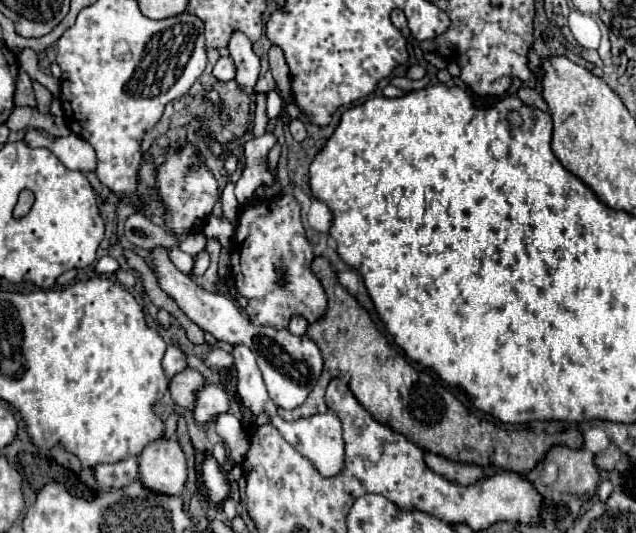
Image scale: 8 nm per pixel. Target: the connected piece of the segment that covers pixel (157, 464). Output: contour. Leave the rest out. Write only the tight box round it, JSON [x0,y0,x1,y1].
[140,438,186,494]

